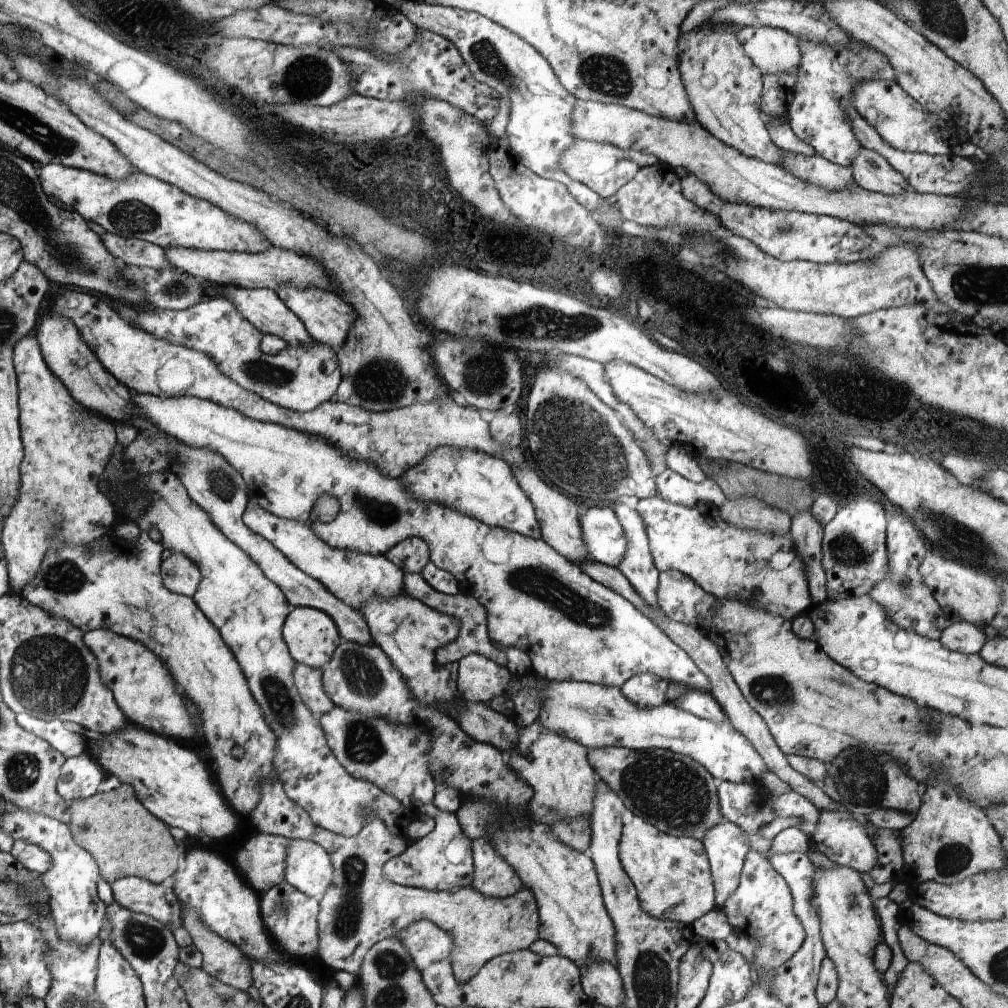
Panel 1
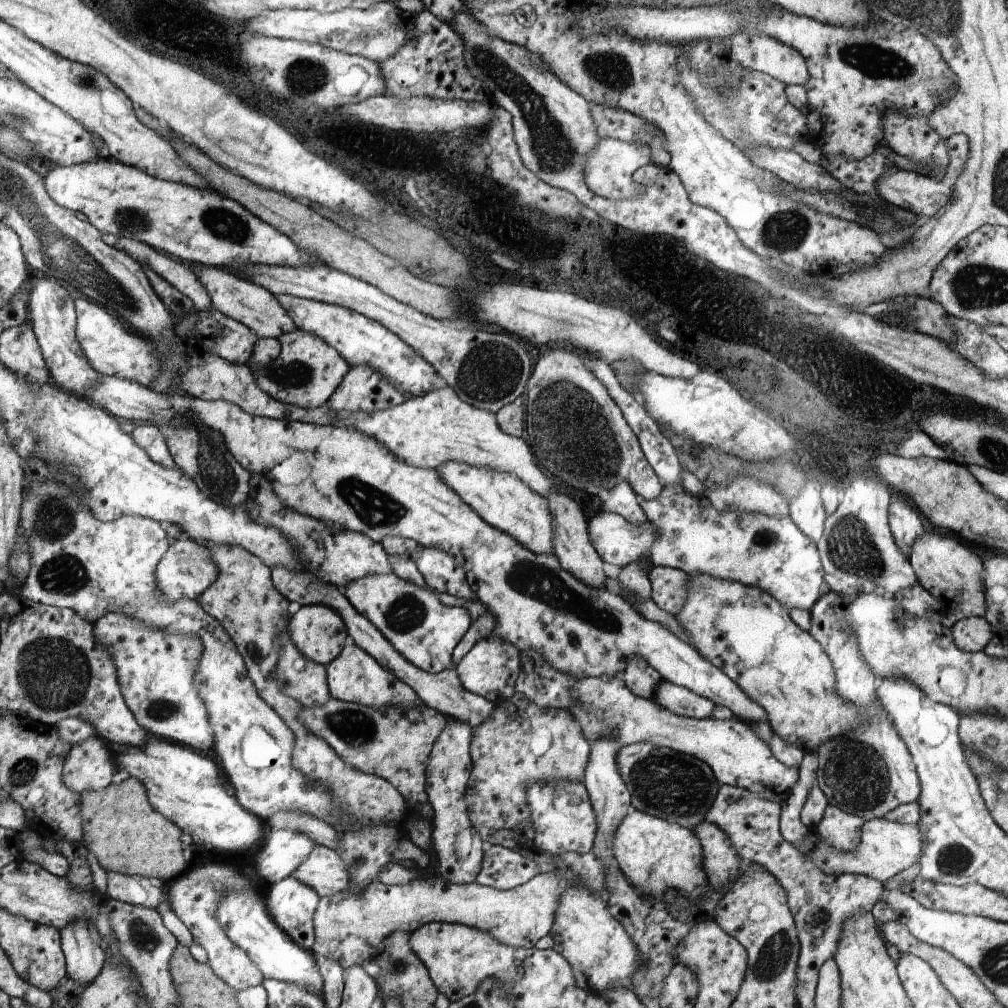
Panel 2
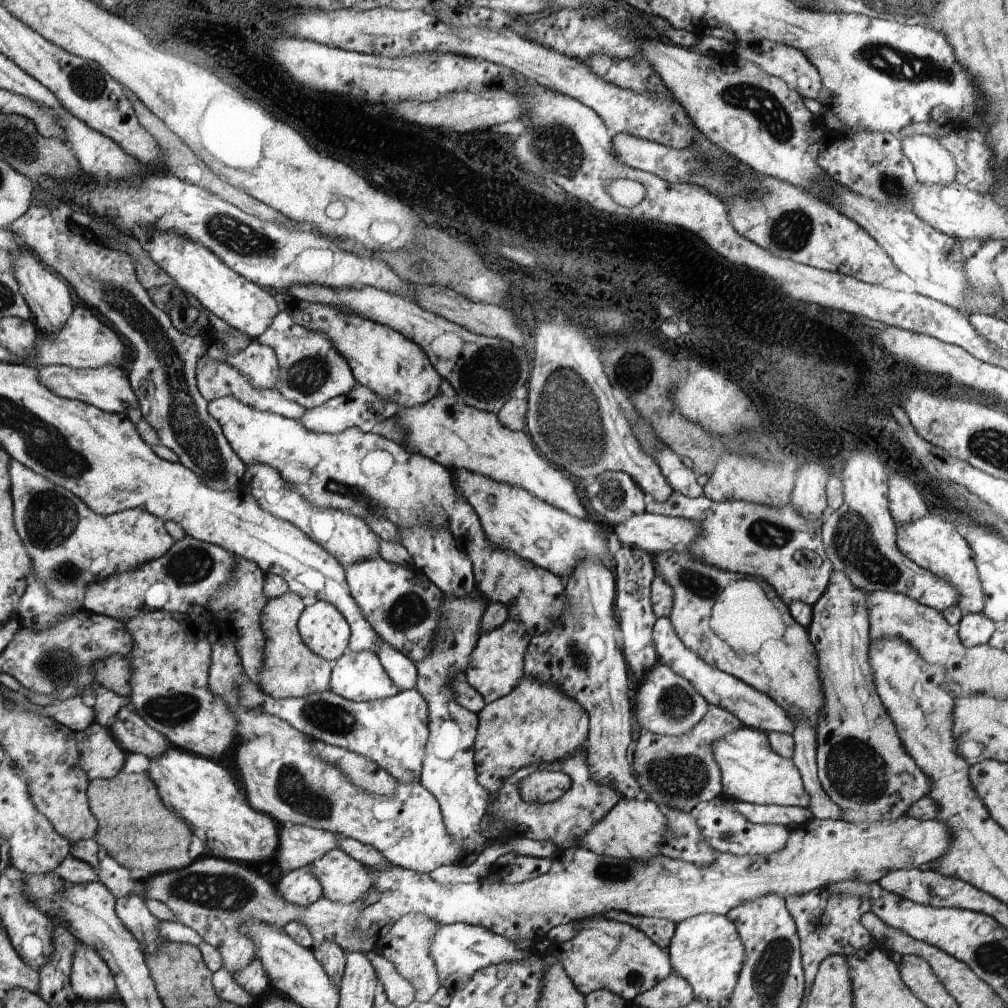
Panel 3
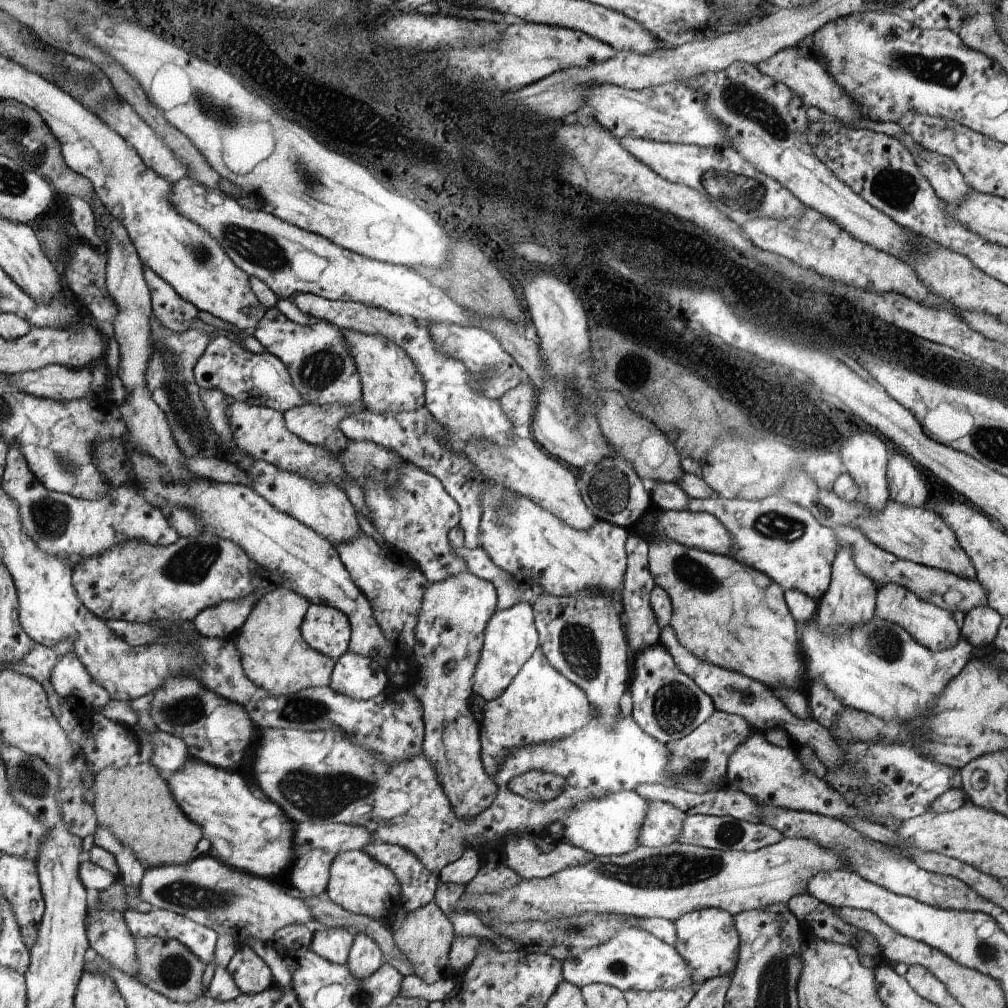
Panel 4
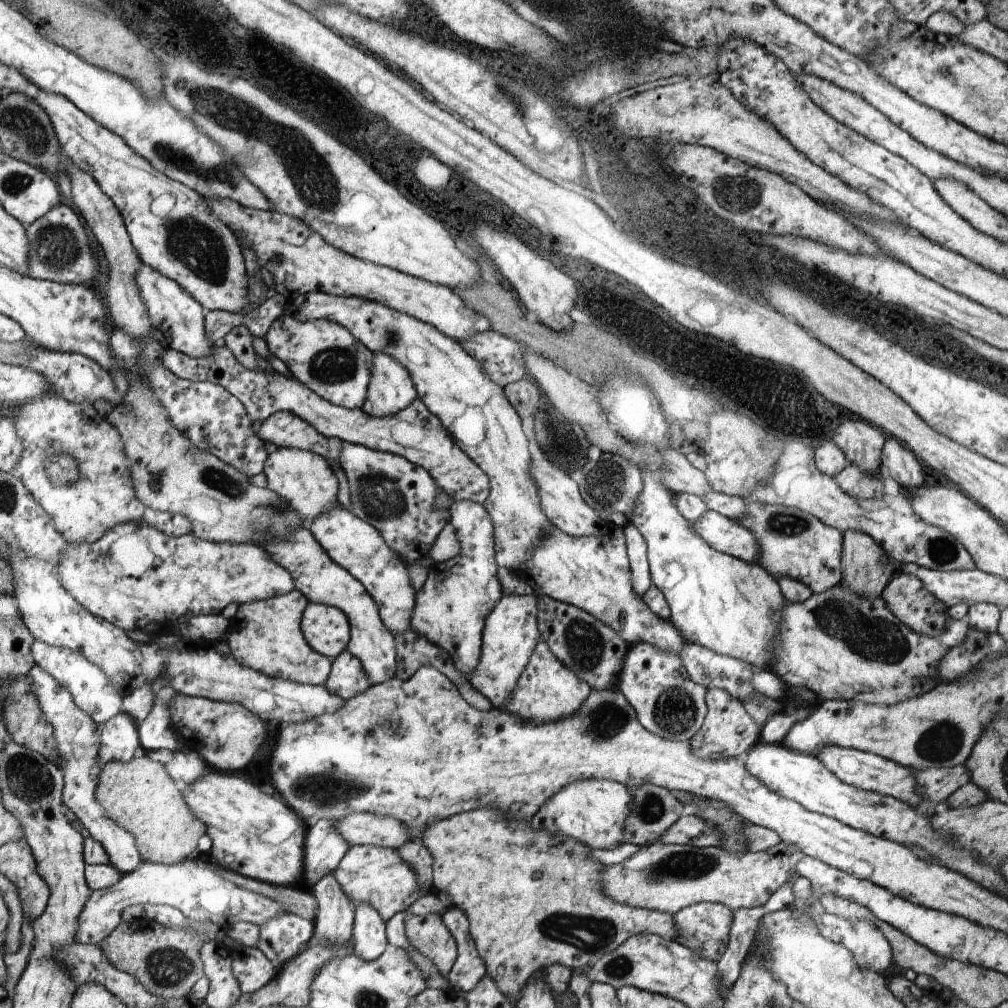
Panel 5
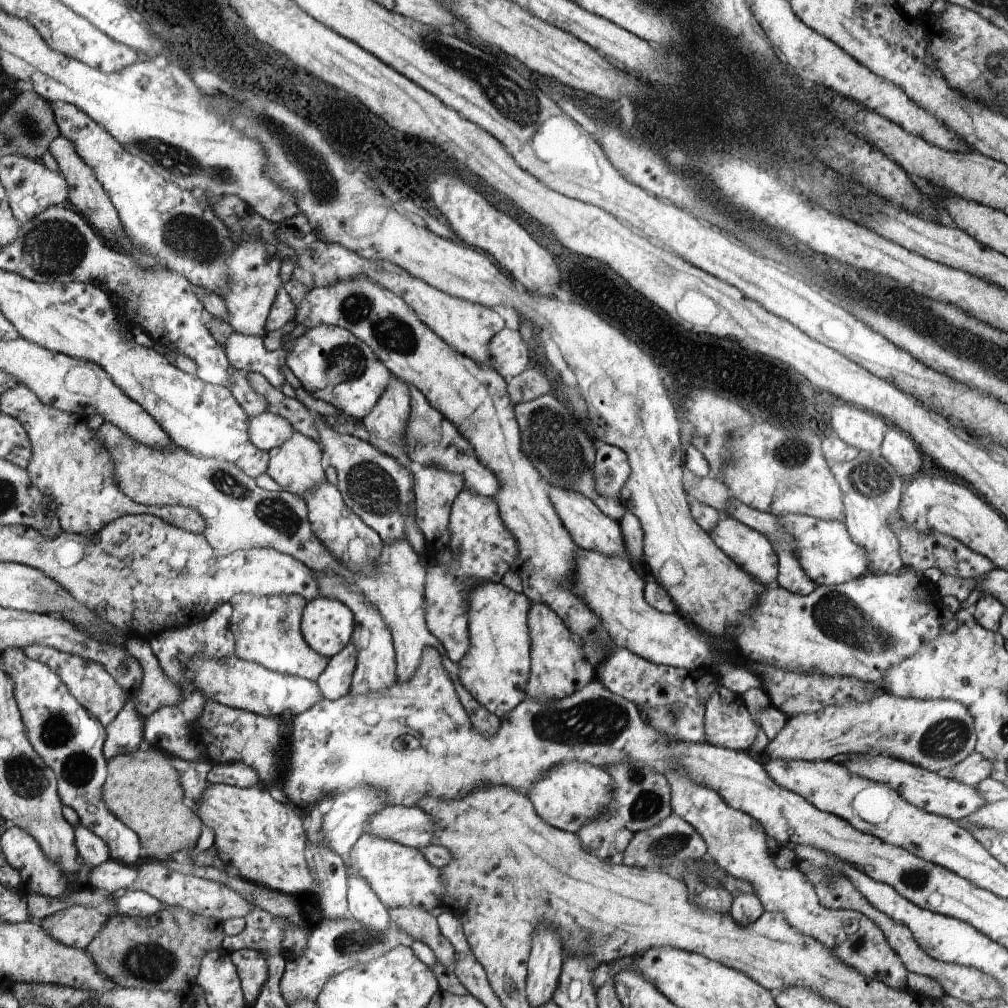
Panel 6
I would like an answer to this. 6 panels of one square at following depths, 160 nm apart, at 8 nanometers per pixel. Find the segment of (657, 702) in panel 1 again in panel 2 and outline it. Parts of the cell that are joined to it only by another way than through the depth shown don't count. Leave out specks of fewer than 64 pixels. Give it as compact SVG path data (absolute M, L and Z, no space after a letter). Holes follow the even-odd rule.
M631 658L623 670L625 686L638 697L651 699L662 678L643 659Z

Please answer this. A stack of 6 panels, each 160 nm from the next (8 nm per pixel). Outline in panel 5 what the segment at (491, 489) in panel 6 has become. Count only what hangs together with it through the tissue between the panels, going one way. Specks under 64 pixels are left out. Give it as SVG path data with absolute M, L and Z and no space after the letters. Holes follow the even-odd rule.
M215 343L215 352L207 358L191 359L175 350L163 348L159 360L173 374L186 381L209 381L225 387L242 402L253 424L258 424L273 413L287 411L311 423L323 436L337 437L345 443L363 445L383 453L406 458L410 463L423 467L440 490L452 501L469 501L482 505L488 495L487 475L462 451L442 422L417 398L409 406L389 418L375 419L360 408L348 409L319 398L304 384L280 373L263 370L247 370L221 343Z

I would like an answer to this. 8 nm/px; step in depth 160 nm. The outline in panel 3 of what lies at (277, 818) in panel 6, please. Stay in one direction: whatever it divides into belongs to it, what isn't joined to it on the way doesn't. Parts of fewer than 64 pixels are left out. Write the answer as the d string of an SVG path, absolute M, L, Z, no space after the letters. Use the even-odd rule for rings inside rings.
M170 747L161 757L148 759L149 767L144 773L151 778L156 786L159 798L175 816L179 817L195 833L199 840L209 848L207 853L223 860L237 860L237 862L251 862L261 860L273 854L277 842L277 828L270 816L265 813L259 816L259 811L245 802L243 792L235 784L235 780L215 762L199 755L193 756L188 752L181 752L177 747Z

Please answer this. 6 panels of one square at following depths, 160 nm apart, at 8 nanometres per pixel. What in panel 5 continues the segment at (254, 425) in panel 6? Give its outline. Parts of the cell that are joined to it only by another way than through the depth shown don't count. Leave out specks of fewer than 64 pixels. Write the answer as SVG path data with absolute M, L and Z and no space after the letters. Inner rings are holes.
M279 411L256 424L256 428L256 435L268 446L311 451L326 460L333 460L339 466L338 458L344 441L337 437L323 436L311 423L305 422L298 415Z

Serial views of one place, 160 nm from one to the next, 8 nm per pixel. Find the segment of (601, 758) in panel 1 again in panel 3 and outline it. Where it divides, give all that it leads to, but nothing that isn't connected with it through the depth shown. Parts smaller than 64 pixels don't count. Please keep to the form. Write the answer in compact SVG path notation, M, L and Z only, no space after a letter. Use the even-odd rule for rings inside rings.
M709 705L709 710L703 715L703 718L689 732L679 737L656 735L642 730L635 742L634 750L630 752L629 759L632 775L641 790L641 797L649 799L662 809L669 807L685 813L693 813L708 801L722 797L720 770L712 757L710 744L724 734L737 730L741 725L742 723L727 710Z

